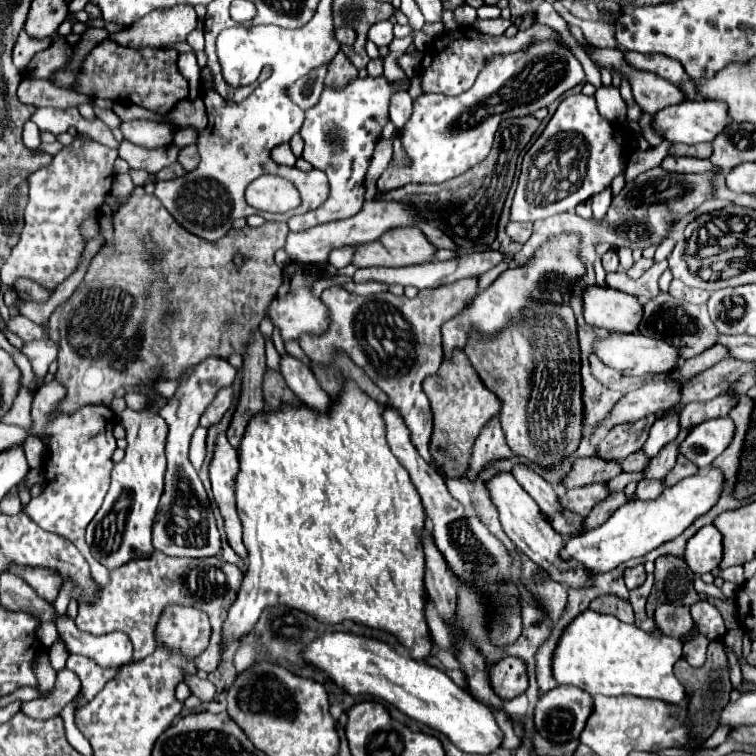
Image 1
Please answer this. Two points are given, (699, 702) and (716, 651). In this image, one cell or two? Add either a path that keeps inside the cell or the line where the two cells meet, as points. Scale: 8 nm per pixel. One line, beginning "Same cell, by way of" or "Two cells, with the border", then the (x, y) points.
Same cell, by way of (713, 677)

